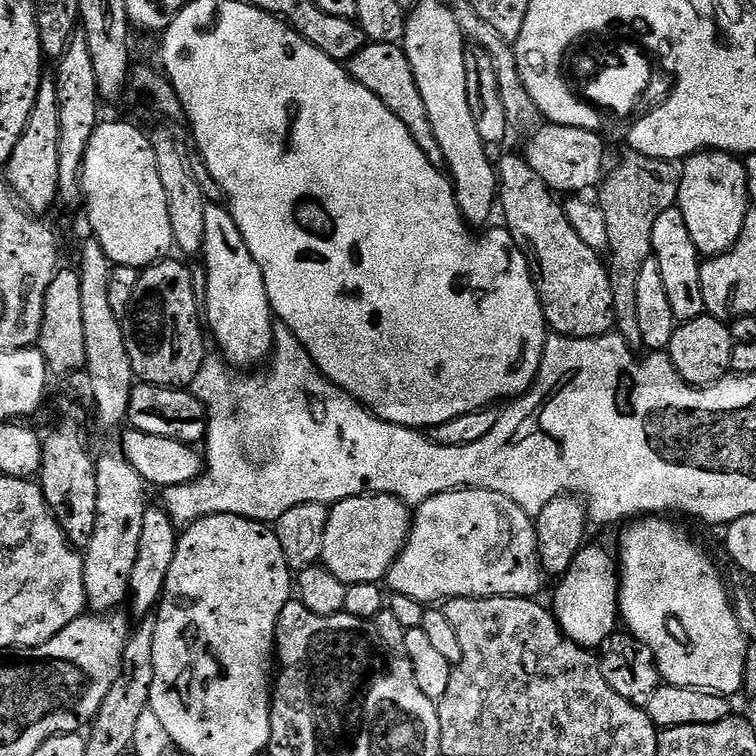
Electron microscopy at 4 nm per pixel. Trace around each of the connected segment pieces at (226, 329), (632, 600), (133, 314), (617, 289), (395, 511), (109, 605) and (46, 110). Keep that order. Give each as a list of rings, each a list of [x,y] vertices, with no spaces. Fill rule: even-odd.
[[[224,204],[206,206],[206,242],[202,253],[204,272],[208,281],[202,284],[202,312],[206,317],[206,328],[216,339],[219,351],[229,365],[240,370],[252,370],[256,363],[267,361],[272,355],[272,329],[274,313],[272,303],[266,294],[266,282],[262,278],[262,270],[258,270],[258,262],[254,262],[254,254],[246,250],[246,238],[242,238],[242,230],[234,222]]]
[[[640,518],[629,523],[625,527],[629,528],[620,536],[620,620],[630,635],[648,648],[663,683],[706,688],[721,696],[735,697],[735,692],[744,688],[748,641],[732,609],[729,585],[720,577],[711,558],[698,545],[691,544],[678,525],[668,520],[671,519]]]
[[[165,258],[141,271],[138,291],[134,294],[134,302],[130,302],[130,314],[122,318],[122,323],[126,354],[130,354],[135,379],[157,384],[159,388],[183,389],[191,385],[204,361],[205,333],[198,307],[198,288],[192,285],[192,272],[172,259]]]
[[[625,151],[616,168],[611,167],[600,185],[596,202],[606,217],[609,235],[608,265],[611,294],[614,295],[615,331],[637,354],[645,351],[638,330],[636,291],[639,275],[646,262],[653,259],[653,232],[659,215],[677,205],[680,189],[679,167],[667,160],[652,159],[640,152]]]
[[[355,496],[340,500],[328,508],[328,521],[326,534],[322,538],[322,554],[320,560],[322,567],[330,570],[334,578],[343,584],[380,584],[394,566],[398,554],[403,550],[404,543],[408,541],[408,530],[412,527],[412,516],[409,505],[401,502],[397,496]]]
[[[123,454],[99,457],[96,460],[96,477],[98,478],[98,522],[94,526],[94,538],[90,538],[84,558],[84,589],[88,595],[86,604],[93,613],[112,614],[128,598],[130,586],[130,570],[134,570],[134,562],[138,562],[138,538],[142,535],[142,514],[146,507],[144,491],[146,485],[143,478],[130,466]]]
[[[44,78],[40,81],[38,98],[34,102],[34,110],[30,110],[30,118],[26,122],[26,130],[22,130],[22,138],[18,138],[18,146],[14,146],[14,154],[10,154],[7,164],[3,165],[3,179],[11,188],[16,199],[32,214],[48,212],[58,200],[58,90],[55,79]]]

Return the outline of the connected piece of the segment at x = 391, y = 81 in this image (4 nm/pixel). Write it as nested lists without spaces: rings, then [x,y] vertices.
[[[365,43],[364,48],[347,61],[346,67],[353,80],[366,86],[366,90],[370,90],[370,94],[374,94],[374,98],[378,98],[378,102],[382,102],[382,106],[386,106],[386,110],[410,130],[410,138],[418,142],[418,150],[426,154],[430,166],[443,169],[444,155],[438,146],[438,138],[434,138],[426,106],[422,103],[422,93],[418,90],[418,82],[414,82],[414,70],[410,70],[410,58],[406,58],[403,47],[400,44]]]

